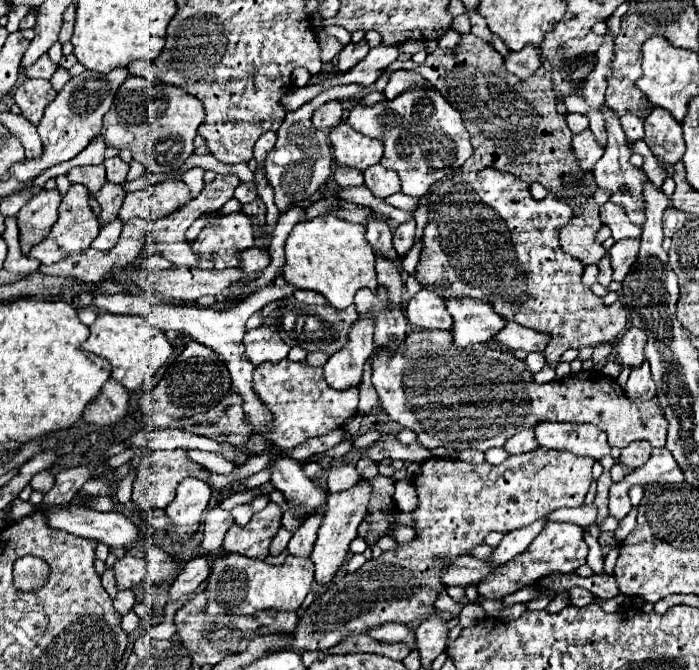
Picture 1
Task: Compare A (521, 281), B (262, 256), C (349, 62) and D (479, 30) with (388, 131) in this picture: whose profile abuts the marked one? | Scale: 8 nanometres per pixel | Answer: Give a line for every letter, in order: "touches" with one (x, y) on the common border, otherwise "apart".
A: touches (448, 176)
B: apart
C: apart
D: apart

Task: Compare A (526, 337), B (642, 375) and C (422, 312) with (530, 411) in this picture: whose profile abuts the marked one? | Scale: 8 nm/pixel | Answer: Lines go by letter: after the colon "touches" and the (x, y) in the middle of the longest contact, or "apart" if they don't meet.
A: touches (503, 348)
B: touches (634, 401)
C: touches (436, 328)

